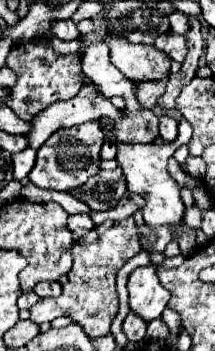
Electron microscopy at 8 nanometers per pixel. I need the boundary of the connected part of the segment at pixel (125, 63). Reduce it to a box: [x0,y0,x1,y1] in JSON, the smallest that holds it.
[105,34,171,82]

